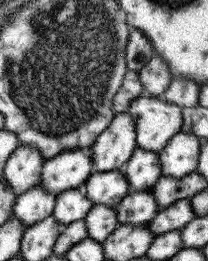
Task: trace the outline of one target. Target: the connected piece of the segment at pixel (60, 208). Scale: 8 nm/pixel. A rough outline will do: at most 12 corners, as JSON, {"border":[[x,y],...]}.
{"border":[[83,185],[55,197],[52,218],[61,226],[83,220],[92,206]]}

